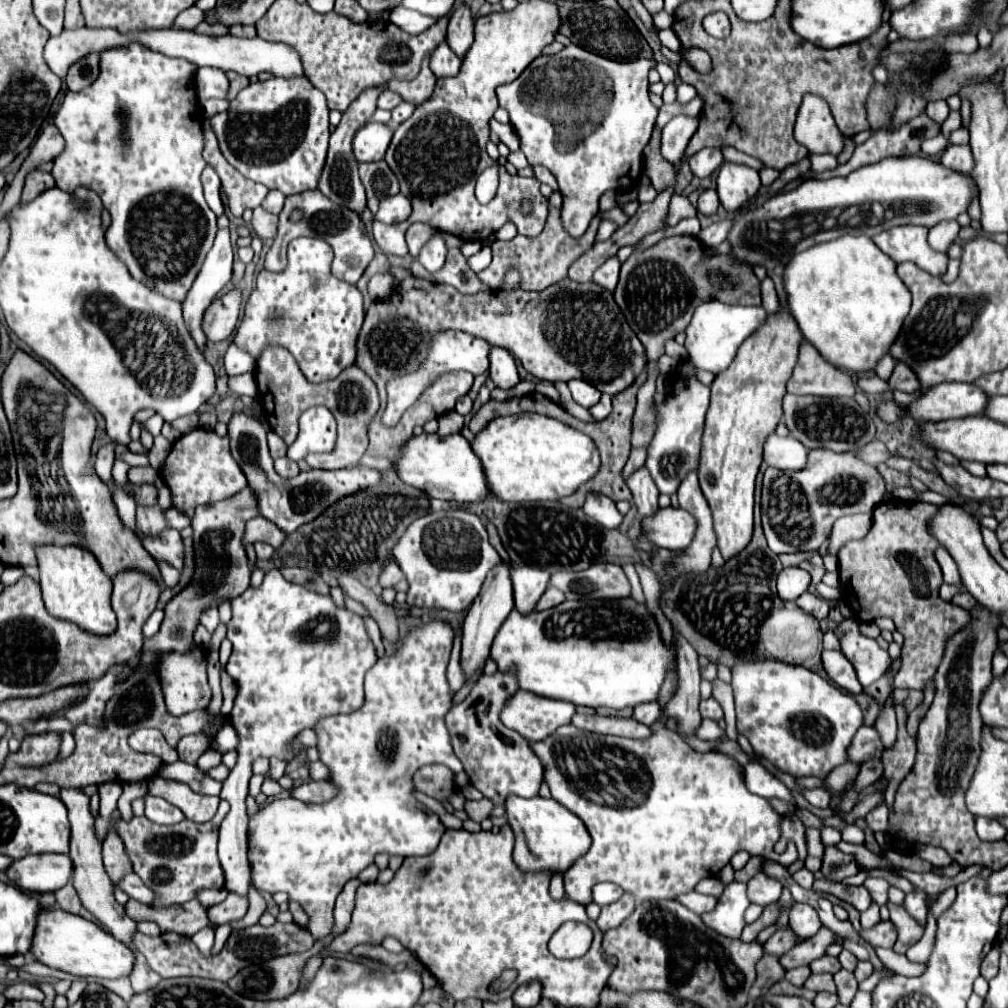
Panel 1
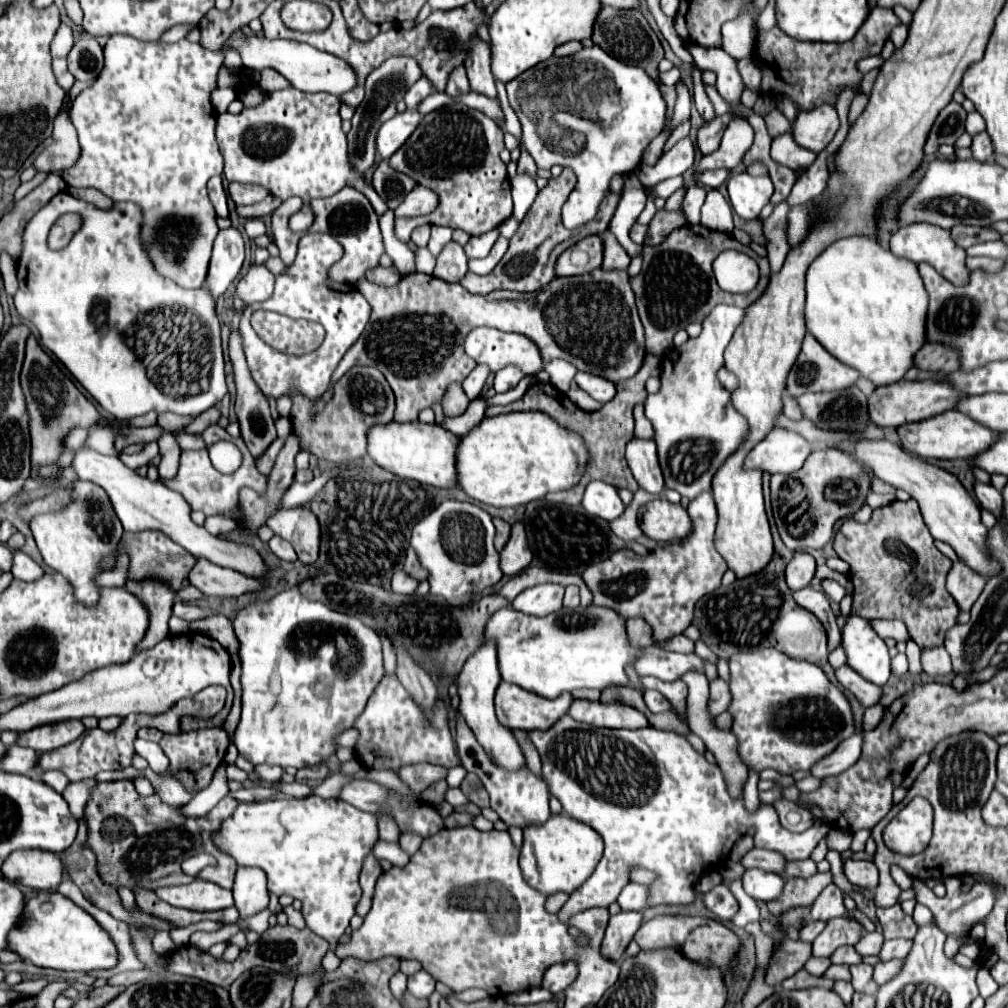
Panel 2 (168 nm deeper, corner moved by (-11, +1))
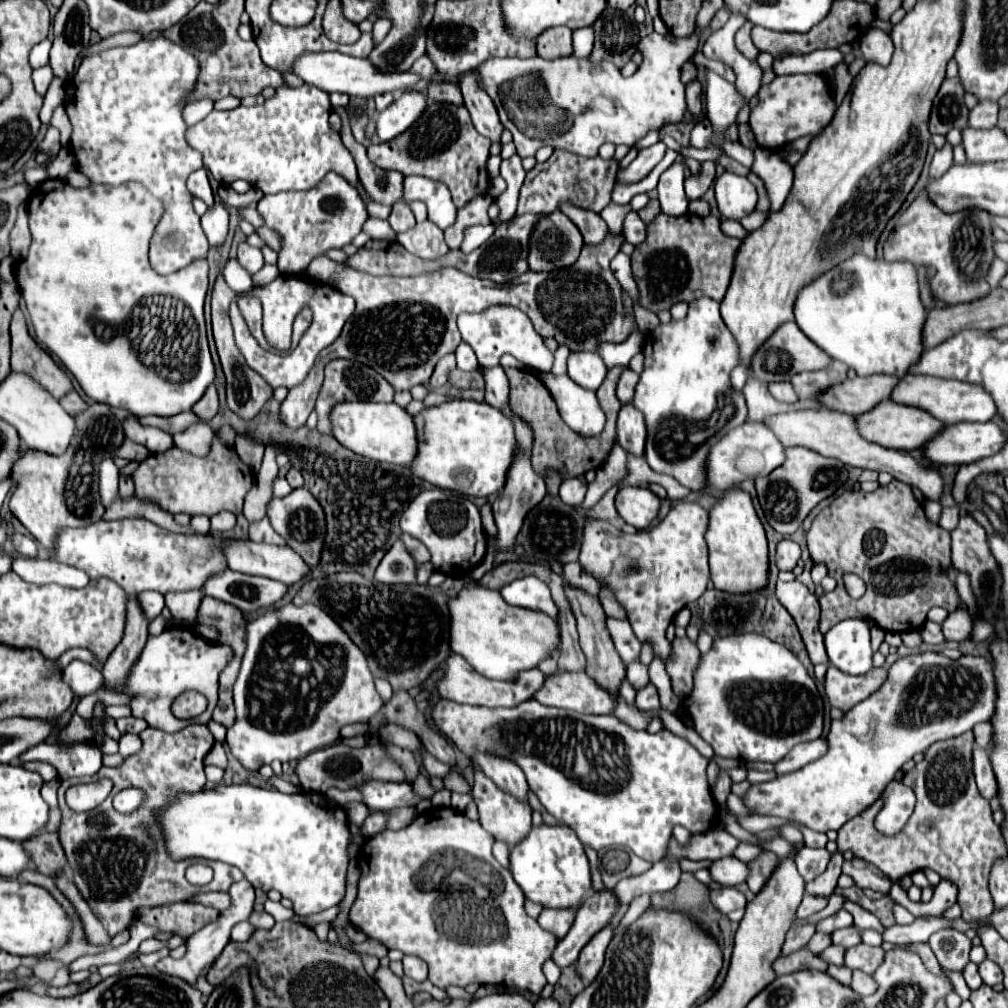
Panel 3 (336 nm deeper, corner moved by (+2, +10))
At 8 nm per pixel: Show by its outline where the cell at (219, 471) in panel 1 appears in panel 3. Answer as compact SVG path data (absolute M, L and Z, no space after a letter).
M217 436L213 440L211 452L205 458L197 458L173 446L167 452L151 454L147 460L143 460L131 478L135 484L135 494L141 500L151 500L169 514L185 512L189 516L213 516L221 510L239 514L245 494L253 484L251 468L247 468L247 464L243 468L237 452L231 446L225 446Z

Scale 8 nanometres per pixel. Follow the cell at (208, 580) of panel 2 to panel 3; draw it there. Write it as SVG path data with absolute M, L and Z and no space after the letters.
M225 570L207 580L203 594L229 602L243 612L257 612L279 602L287 594L287 586L269 578Z

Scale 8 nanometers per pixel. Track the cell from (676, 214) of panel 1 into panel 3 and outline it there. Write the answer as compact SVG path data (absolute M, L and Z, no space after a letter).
M701 162L701 170L699 174L691 174L689 178L685 178L685 192L689 200L697 200L701 198L707 188L711 186L715 178L715 162Z

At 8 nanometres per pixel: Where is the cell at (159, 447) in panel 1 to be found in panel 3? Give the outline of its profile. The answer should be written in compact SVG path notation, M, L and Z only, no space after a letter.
M197 422L193 428L187 428L185 432L175 434L173 440L175 440L177 448L187 450L189 454L207 456L211 442L213 442L213 436L215 436L215 432L207 422Z

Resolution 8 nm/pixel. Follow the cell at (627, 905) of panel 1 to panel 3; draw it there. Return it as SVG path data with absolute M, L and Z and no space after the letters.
M607 926L601 932L597 932L589 940L589 944L581 950L579 960L577 960L577 976L583 980L583 984L591 984L597 978L603 966L603 956L611 942L611 936L613 936L613 930L611 926Z

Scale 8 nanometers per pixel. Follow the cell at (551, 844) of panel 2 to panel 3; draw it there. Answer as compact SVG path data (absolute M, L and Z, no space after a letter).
M539 826L529 836L511 848L511 874L525 892L525 898L543 908L567 910L585 898L591 890L591 868L581 840L567 826Z

